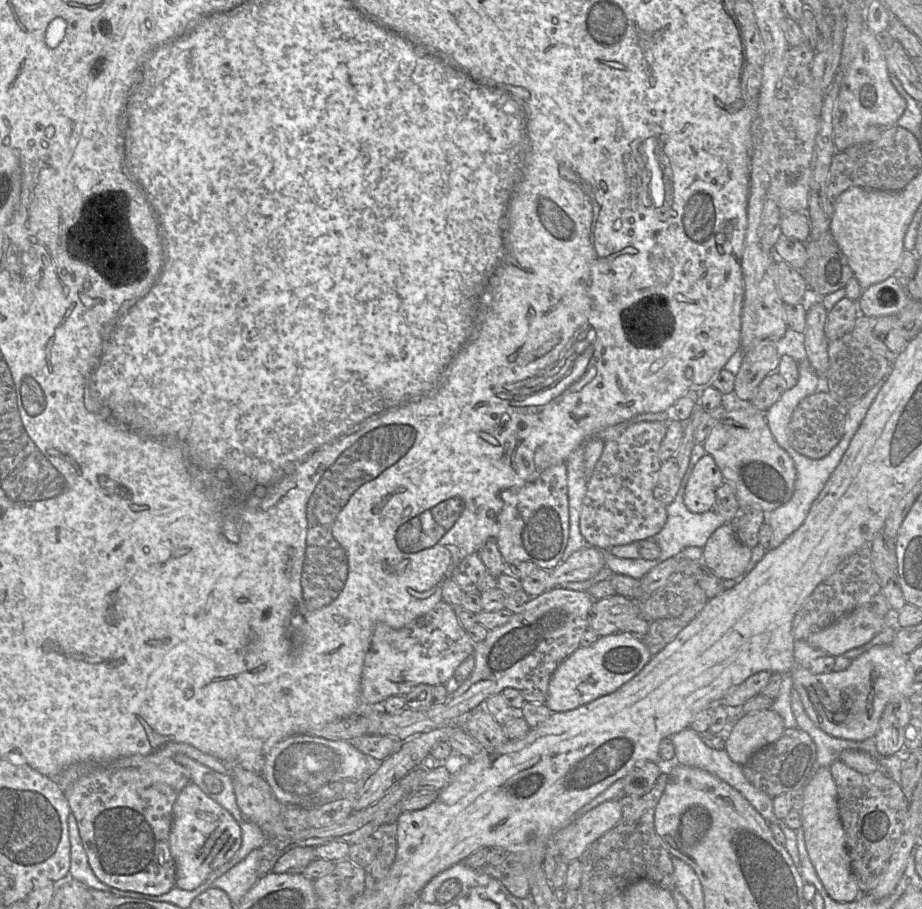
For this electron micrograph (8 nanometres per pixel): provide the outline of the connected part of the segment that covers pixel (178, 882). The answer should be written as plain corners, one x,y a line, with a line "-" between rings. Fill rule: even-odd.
190,781
184,786
174,803
170,830
175,886
182,890
194,890
211,872
234,856
241,842
241,828
225,808
208,797
195,783

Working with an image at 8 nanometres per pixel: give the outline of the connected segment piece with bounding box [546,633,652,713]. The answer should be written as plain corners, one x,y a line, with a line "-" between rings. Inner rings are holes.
629,634
601,636
589,647
579,647
560,663
549,681
546,706
552,713
565,712
611,694
636,676
651,658
643,641

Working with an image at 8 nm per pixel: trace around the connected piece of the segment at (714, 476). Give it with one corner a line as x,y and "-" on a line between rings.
705,454
694,466
684,491
684,504
693,513
714,509
717,489
724,478
713,457

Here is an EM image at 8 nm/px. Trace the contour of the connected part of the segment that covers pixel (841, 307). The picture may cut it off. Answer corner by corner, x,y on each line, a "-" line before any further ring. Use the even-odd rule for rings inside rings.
846,296
838,301
828,312
825,324
825,335
829,342
850,333
858,316
857,301

